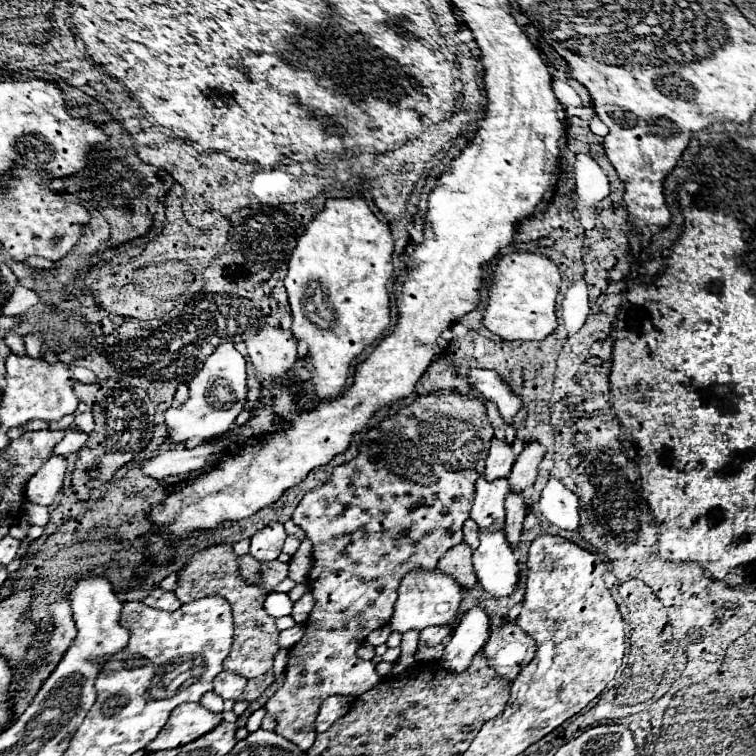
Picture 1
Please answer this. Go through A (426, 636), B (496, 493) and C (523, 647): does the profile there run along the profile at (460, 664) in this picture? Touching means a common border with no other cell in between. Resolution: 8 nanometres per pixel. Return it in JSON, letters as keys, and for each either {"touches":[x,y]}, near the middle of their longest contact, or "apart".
{"A":{"touches":[449,633]},"B":"apart","C":{"touches":[487,639]}}

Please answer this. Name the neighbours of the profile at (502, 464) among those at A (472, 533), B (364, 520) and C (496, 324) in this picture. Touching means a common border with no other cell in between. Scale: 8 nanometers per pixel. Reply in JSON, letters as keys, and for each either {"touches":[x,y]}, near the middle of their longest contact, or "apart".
{"A":"apart","B":{"touches":[487,455]},"C":"apart"}

